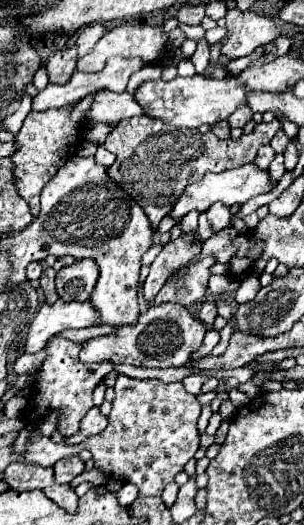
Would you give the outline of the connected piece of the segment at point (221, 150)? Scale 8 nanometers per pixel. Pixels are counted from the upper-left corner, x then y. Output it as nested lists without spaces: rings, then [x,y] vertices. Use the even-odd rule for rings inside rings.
[[[135,116],[121,120],[113,132],[107,136],[103,146],[111,146],[111,152],[117,154],[115,164],[109,168],[109,176],[145,210],[151,220],[153,230],[157,230],[163,216],[167,216],[183,190],[203,178],[205,172],[225,172],[255,160],[259,146],[269,144],[275,132],[281,128],[281,122],[257,124],[251,134],[243,134],[239,140],[217,138],[213,132],[201,134],[199,130],[189,128],[171,128],[161,120],[151,120],[147,116]]]

